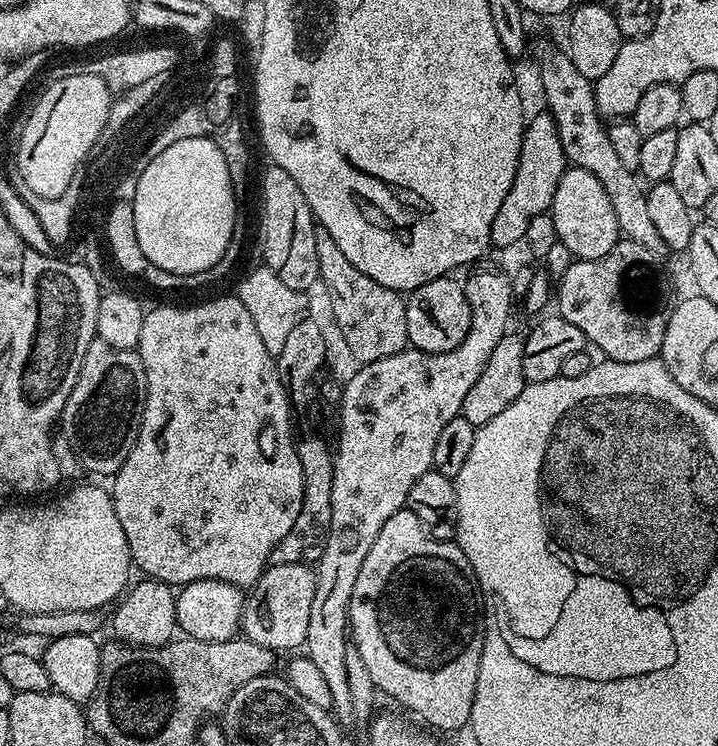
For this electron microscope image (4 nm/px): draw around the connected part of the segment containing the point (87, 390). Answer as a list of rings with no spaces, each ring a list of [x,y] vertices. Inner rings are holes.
[[[99,338],[90,342],[82,358],[82,370],[78,370],[78,382],[74,382],[74,390],[70,390],[70,398],[59,418],[62,435],[70,442],[81,466],[89,473],[97,472],[105,478],[111,477],[122,466],[122,462],[130,458],[130,450],[134,450],[134,442],[140,433],[147,393],[146,370],[140,361],[139,351],[110,346]]]

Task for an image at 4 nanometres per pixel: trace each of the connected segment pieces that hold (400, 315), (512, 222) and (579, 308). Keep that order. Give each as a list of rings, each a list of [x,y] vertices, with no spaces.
[[[317,227],[319,283],[324,284],[326,291],[332,295],[332,316],[340,327],[340,336],[348,347],[350,355],[356,359],[357,365],[378,362],[382,358],[390,358],[394,354],[405,351],[409,347],[406,330],[406,300],[403,295],[386,286],[382,282],[374,282],[342,250],[338,250],[338,242],[330,238],[326,229]]]
[[[541,110],[533,120],[531,117],[525,123],[518,170],[514,174],[510,194],[506,194],[506,202],[502,202],[502,210],[494,214],[494,222],[488,225],[491,243],[496,243],[500,248],[512,248],[515,244],[519,245],[524,239],[530,222],[538,218],[538,214],[551,209],[554,202],[554,190],[558,190],[558,182],[562,182],[562,174],[569,166],[558,136],[558,126],[551,114]]]
[[[622,238],[616,243],[614,250],[610,250],[610,254],[597,260],[573,259],[571,266],[559,276],[558,287],[554,292],[554,304],[556,300],[560,307],[557,308],[558,314],[566,322],[578,326],[585,341],[597,353],[605,352],[603,355],[607,359],[618,362],[646,362],[657,359],[674,307],[672,284],[668,281],[667,270],[660,265],[660,259],[657,253],[651,252],[646,246],[627,238]]]

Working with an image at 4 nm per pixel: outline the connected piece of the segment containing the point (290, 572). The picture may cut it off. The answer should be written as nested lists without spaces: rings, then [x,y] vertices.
[[[302,563],[274,564],[265,568],[244,602],[240,619],[243,639],[258,642],[258,646],[266,646],[277,654],[304,648],[306,630],[310,630],[310,606],[314,606],[316,593],[316,573],[308,567],[307,563]]]

